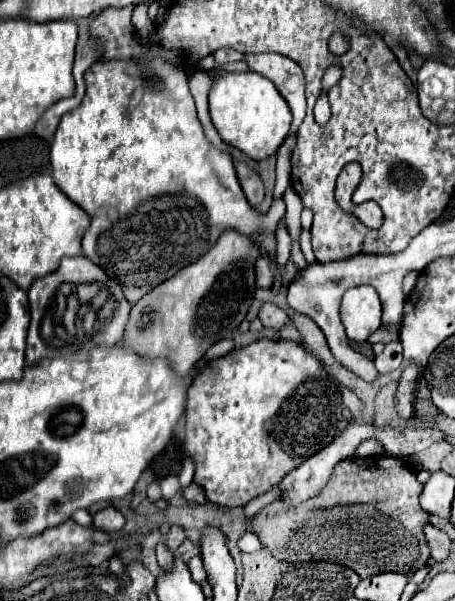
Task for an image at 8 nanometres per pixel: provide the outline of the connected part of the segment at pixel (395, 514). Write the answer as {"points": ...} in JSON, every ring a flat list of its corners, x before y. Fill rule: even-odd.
{"points":[[390,455,352,457,334,467,326,489,314,499,292,509,276,499,250,519,248,531,280,561,332,561,354,569,362,579,386,571,412,575,430,559,422,533,428,515,420,509,420,493,416,471,404,459]]}

